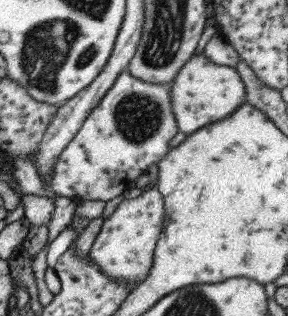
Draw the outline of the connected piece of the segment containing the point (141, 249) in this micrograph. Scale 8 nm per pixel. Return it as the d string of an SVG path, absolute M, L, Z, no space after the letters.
M156 188L142 191L136 198L123 199L114 211L103 219L88 256L106 276L135 286L148 274L154 246L164 221L163 200Z

